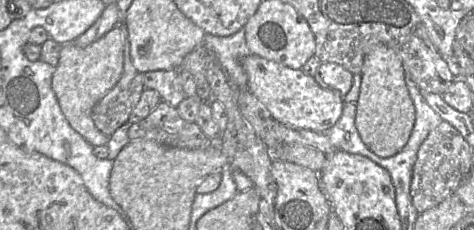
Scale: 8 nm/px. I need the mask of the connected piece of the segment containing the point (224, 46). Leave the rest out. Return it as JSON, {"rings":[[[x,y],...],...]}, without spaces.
{"rings":[[[244,27],[226,37],[205,33],[203,46],[215,53],[221,65],[240,89],[246,88],[248,77],[242,66],[242,60],[251,52],[246,44]]]}

